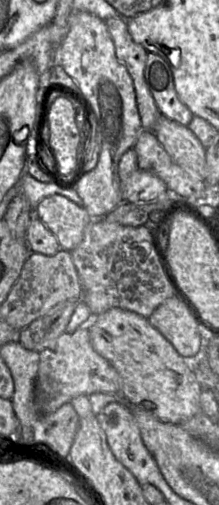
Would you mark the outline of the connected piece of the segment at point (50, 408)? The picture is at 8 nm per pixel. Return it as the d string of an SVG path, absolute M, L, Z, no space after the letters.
M83 323L73 333L64 332L53 349L44 349L40 354L36 381L38 410L52 413L78 395L97 392L121 394L121 380L116 369L92 346L88 324Z

